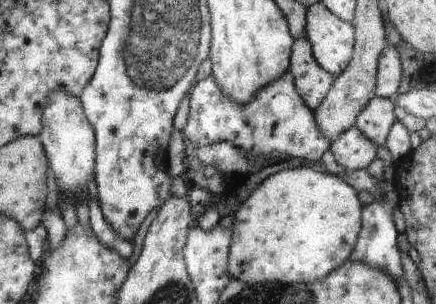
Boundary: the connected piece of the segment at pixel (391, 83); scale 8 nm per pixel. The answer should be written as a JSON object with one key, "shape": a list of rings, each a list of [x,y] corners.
{"shape":[[[390,45],[384,50],[379,61],[379,75],[376,78],[376,97],[393,99],[399,93],[400,82],[403,80],[400,55]]]}

